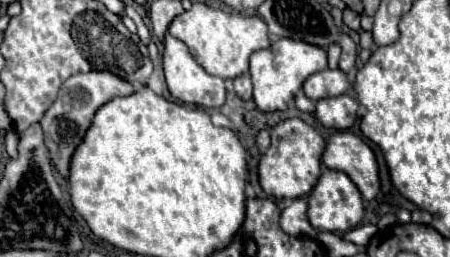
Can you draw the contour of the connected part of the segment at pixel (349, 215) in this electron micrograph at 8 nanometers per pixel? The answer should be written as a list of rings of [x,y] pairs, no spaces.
[[[324,168],[316,186],[312,188],[308,196],[308,220],[314,228],[326,230],[326,232],[348,232],[360,224],[364,216],[362,206],[362,194],[354,186],[354,182],[340,170],[328,170]]]

